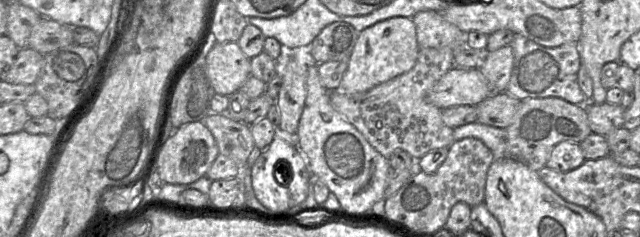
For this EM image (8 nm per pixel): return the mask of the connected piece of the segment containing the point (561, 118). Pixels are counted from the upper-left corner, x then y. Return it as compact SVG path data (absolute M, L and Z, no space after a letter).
M558 97L521 100L512 123L505 129L504 152L498 159L513 159L539 172L560 142L581 143L592 133L585 105L576 105Z

